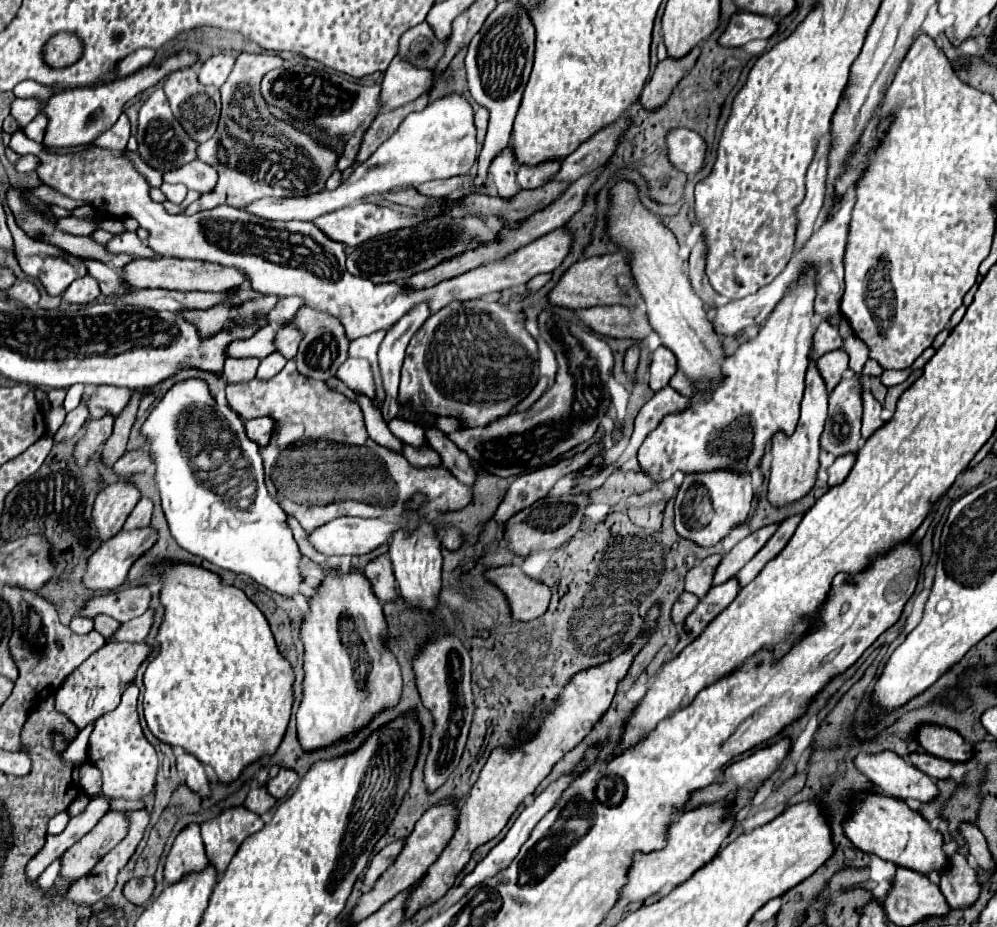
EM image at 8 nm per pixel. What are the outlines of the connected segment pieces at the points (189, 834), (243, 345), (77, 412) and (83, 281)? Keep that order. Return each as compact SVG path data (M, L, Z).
M192 824L186 830L182 830L180 836L176 838L166 858L164 878L168 884L174 884L174 882L180 882L180 878L184 878L186 874L200 872L200 868L204 866L208 866L208 858L202 846L200 828Z
M266 326L262 330L258 330L252 338L248 340L236 340L228 346L228 356L256 356L256 358L266 358L268 354L272 354L276 350L274 346L274 336L276 336L276 328L274 326Z
M80 402L72 412L68 412L68 416L66 416L66 422L62 424L62 428L58 430L58 434L54 436L54 442L58 442L60 438L64 440L64 438L72 438L84 424L86 424L86 420L88 420L88 406L84 406L84 402Z
M86 274L80 280L74 280L68 286L68 290L62 294L62 298L72 304L88 304L88 302L96 300L98 296L100 296L100 286L98 286L96 278L92 278L90 274Z

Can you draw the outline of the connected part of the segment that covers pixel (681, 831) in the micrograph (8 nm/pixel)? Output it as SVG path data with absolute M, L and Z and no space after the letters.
M700 806L696 810L684 812L670 826L666 848L652 854L636 854L636 860L628 870L628 884L622 890L622 898L628 896L630 902L644 900L666 886L678 886L686 882L698 868L708 864L718 854L734 826L734 818L722 818L724 812L728 812L728 806Z

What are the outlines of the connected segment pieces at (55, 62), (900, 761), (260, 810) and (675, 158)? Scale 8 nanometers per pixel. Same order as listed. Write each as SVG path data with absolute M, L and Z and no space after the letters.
M56 34L43 48L45 62L53 68L72 65L80 58L80 40L74 34Z
M890 750L880 752L880 754L858 754L856 766L858 766L858 770L862 770L872 780L872 784L884 796L898 798L898 800L918 800L922 804L932 802L932 800L936 800L940 796L940 790L936 786L936 780L928 778L924 772L920 772L918 768L914 768L912 764L908 764L904 758L896 756Z
M254 788L254 790L250 790L250 794L248 794L246 802L244 802L244 808L246 810L252 810L258 816L264 816L264 814L268 814L274 808L274 804L276 802L268 794L266 788Z
M670 130L668 132L668 156L670 162L686 172L688 176L700 172L706 164L706 142L692 130Z

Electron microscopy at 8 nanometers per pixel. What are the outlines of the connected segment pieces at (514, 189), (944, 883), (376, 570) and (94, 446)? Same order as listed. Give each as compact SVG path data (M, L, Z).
M506 148L500 156L496 156L496 160L490 166L490 180L498 190L498 196L504 200L514 198L520 188L516 184L516 158L512 154L512 148Z
M950 856L950 866L940 874L940 890L954 910L972 906L972 902L976 902L976 898L980 896L980 882L976 870L964 856Z
M386 556L376 558L374 562L370 562L364 570L372 592L376 594L376 598L386 604L386 602L394 602L398 598L398 590L396 590L396 578L392 574L392 566L386 560Z
M104 416L100 420L94 420L94 422L88 422L86 428L84 428L84 436L82 440L78 442L76 450L74 450L74 456L76 456L76 464L78 466L86 466L90 456L102 448L102 444L110 438L112 434L112 416Z

